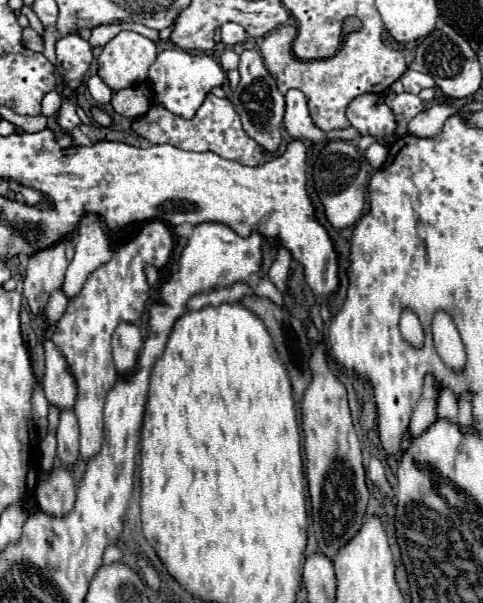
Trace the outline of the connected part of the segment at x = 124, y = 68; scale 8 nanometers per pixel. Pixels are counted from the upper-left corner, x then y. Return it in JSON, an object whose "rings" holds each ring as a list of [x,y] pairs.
{"rings":[[[121,31],[97,57],[99,77],[111,91],[137,87],[147,79],[147,71],[155,59],[157,47],[151,39],[133,31]]]}

